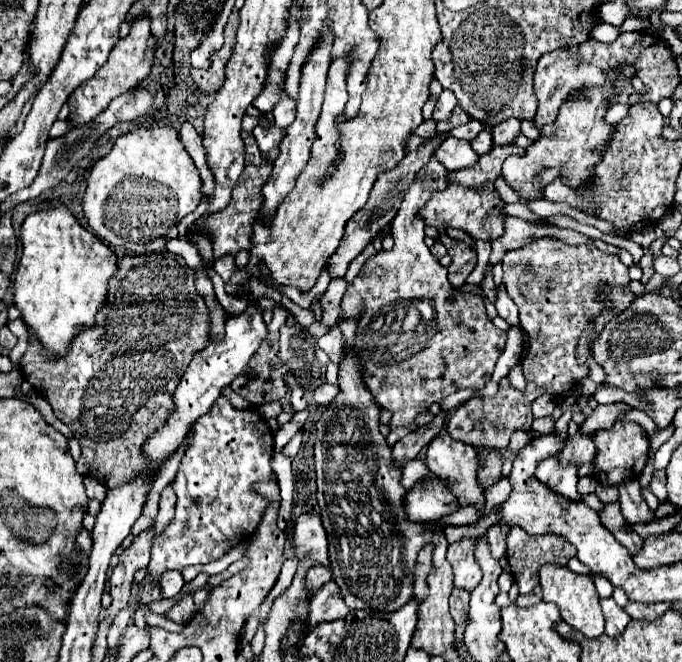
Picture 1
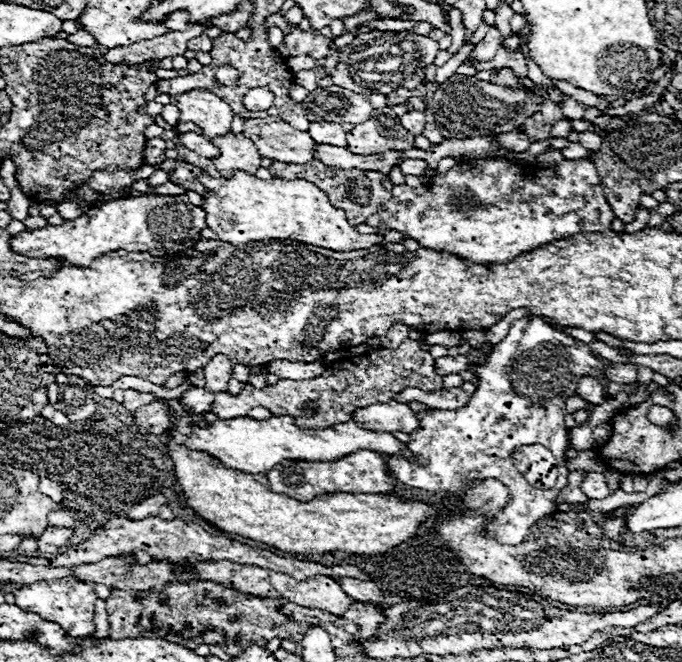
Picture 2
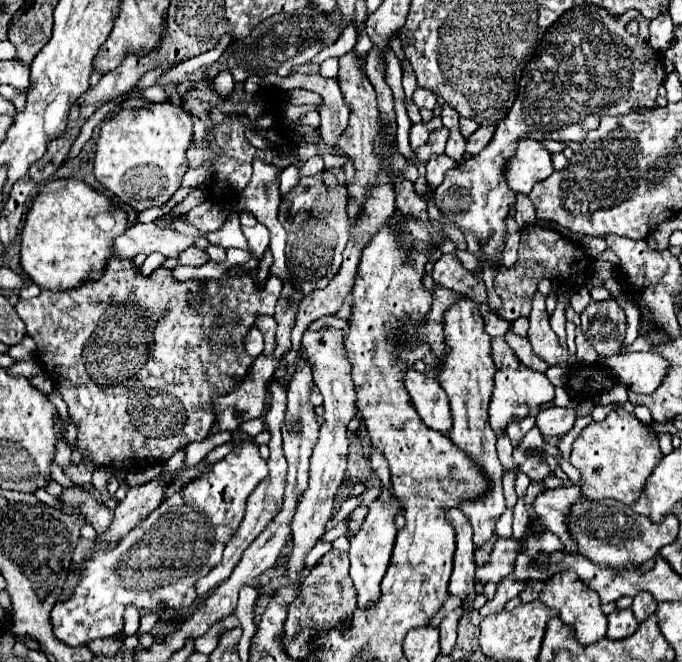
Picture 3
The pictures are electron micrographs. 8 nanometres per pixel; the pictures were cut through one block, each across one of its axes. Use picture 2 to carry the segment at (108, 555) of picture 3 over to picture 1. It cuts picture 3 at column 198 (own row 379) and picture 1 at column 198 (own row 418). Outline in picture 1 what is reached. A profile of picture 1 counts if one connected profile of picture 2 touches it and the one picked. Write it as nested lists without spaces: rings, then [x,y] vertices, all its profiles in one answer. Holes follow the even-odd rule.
[[[222,396],[196,420],[172,482],[176,494],[174,520],[154,538],[148,564],[148,572],[154,580],[160,580],[166,570],[182,570],[192,564],[218,560],[256,532],[268,502],[252,492],[252,484],[272,478],[272,446],[274,434],[262,414],[238,410]]]

